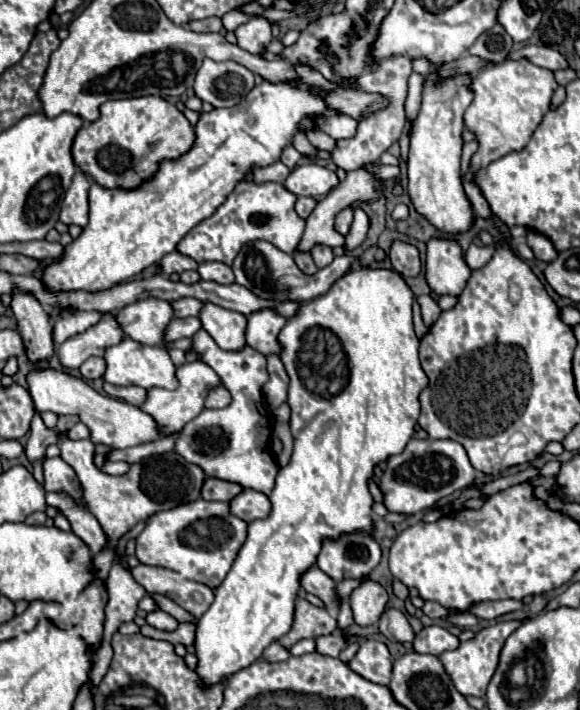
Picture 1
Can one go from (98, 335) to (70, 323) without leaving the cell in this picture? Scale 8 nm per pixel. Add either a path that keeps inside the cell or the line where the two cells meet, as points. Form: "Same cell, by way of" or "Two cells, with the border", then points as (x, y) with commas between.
Two cells, with the border (57, 348), (65, 340), (77, 334), (82, 334), (89, 330), (89, 328), (96, 326), (101, 321), (101, 318), (108, 313)

